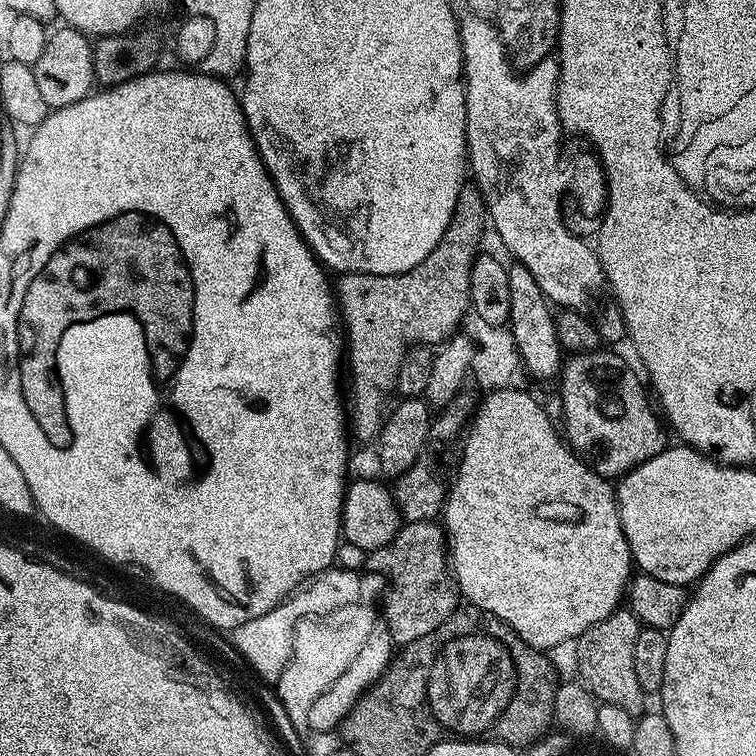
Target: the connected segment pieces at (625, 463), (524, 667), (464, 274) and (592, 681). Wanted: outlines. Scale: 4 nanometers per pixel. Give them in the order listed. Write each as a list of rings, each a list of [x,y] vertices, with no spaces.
[[[604,351],[567,357],[558,376],[560,412],[564,415],[562,432],[568,447],[589,468],[605,478],[619,478],[663,452],[669,443],[669,433],[650,399],[641,373],[636,373],[618,353]]]
[[[457,607],[456,611],[450,614],[450,618],[446,618],[446,622],[442,622],[442,626],[438,626],[430,634],[416,640],[418,654],[428,656],[428,658],[422,658],[422,664],[420,664],[422,674],[428,672],[428,664],[432,664],[432,652],[436,652],[436,648],[440,648],[440,640],[448,640],[448,636],[460,636],[460,632],[476,632],[476,628],[488,628],[488,632],[492,632],[492,636],[504,636],[504,640],[508,640],[508,644],[512,644],[512,652],[516,652],[516,664],[520,664],[520,692],[516,692],[516,700],[522,696],[522,698],[528,698],[532,704],[540,706],[540,708],[524,708],[524,712],[520,712],[520,716],[534,718],[534,710],[536,710],[536,714],[538,714],[536,722],[542,724],[542,731],[547,733],[554,720],[553,708],[558,685],[558,678],[556,678],[555,670],[552,669],[551,662],[544,657],[547,655],[539,648],[533,648],[532,656],[528,656],[528,649],[531,648],[528,643],[511,626],[503,624],[497,616],[483,612],[481,608]]]
[[[466,186],[458,194],[452,221],[446,234],[442,234],[442,242],[414,270],[389,276],[345,272],[335,281],[334,291],[346,333],[346,366],[351,374],[348,424],[355,439],[366,442],[379,437],[384,417],[380,406],[395,389],[406,350],[413,344],[436,346],[457,335],[459,328],[456,327],[470,312],[470,270],[481,251],[480,235],[488,223],[488,208],[480,189]]]
[[[617,610],[606,617],[597,625],[590,626],[581,636],[576,637],[574,647],[576,647],[576,668],[580,671],[579,679],[585,688],[588,689],[600,704],[613,704],[622,706],[633,716],[639,717],[645,711],[646,693],[642,686],[638,686],[638,677],[634,674],[634,642],[638,638],[641,630],[641,623],[630,610]]]

